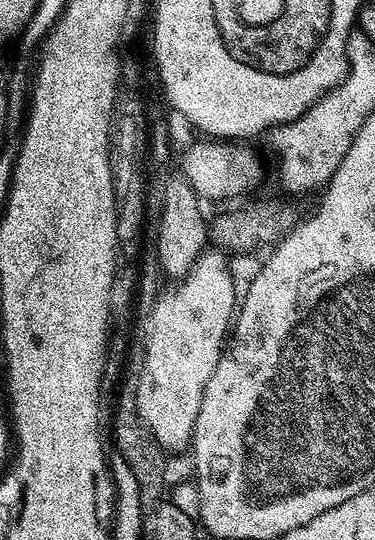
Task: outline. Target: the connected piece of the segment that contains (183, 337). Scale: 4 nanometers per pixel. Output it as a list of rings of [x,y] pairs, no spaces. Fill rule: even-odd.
[[[205,249],[190,272],[169,288],[163,302],[156,309],[155,330],[149,347],[143,386],[140,386],[140,409],[137,415],[165,452],[180,450],[183,446],[185,449],[191,443],[198,412],[202,408],[202,392],[206,392],[206,384],[210,384],[214,368],[218,368],[218,360],[226,349],[226,339],[238,310],[236,282],[228,271],[228,262],[224,257],[226,254],[223,249]]]

